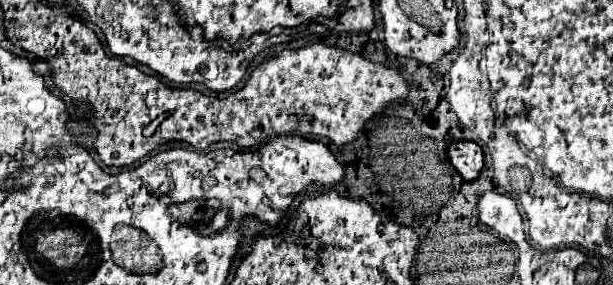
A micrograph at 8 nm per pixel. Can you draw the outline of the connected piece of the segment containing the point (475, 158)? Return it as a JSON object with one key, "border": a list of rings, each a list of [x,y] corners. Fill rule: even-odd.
{"border":[[[458,140],[446,148],[450,164],[462,174],[464,180],[474,180],[484,164],[482,148],[470,140]]]}

